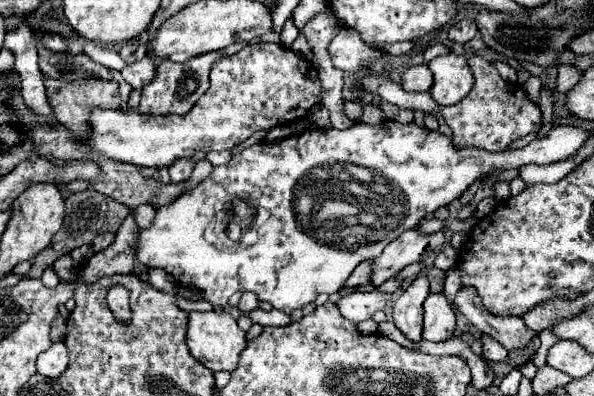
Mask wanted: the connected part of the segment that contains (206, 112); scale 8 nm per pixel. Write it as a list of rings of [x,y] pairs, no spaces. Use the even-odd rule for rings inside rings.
[[[249,44],[211,68],[211,86],[189,114],[153,116],[137,110],[93,108],[89,136],[77,142],[117,162],[161,168],[179,158],[191,158],[197,150],[229,150],[257,130],[291,124],[303,118],[317,102],[321,102],[321,82],[311,62],[297,58],[287,46]]]

